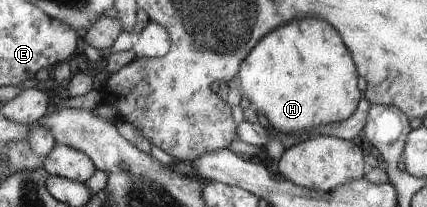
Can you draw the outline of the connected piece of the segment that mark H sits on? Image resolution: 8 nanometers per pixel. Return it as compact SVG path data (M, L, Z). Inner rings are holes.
M307 16L303 21L289 21L281 29L275 29L253 48L240 65L238 73L240 91L251 102L257 115L261 113L262 122L273 126L282 134L304 132L316 125L345 121L356 111L361 91L357 87L357 70L349 49L343 45L341 35L323 19Z

